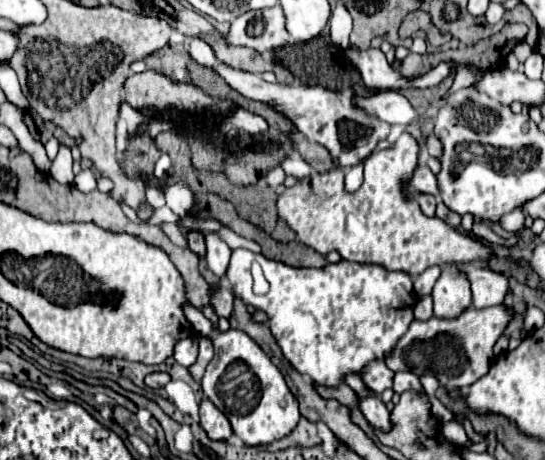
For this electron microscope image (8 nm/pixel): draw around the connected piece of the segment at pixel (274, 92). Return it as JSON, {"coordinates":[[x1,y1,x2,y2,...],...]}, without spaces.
{"coordinates":[[199,38,191,40,191,58,197,60,199,64,209,66,215,72,219,72,225,78,225,82,233,90,243,94,245,98,267,104,269,108,273,108,275,112,285,116,307,140,313,140,313,142,319,142,321,146,325,146,337,168,353,168,353,166,365,162,375,152,377,144,381,140,387,140,387,136,391,132,391,124,381,122,377,116,367,114,363,108,359,108,351,100,351,94,347,94,347,92,333,92,323,86,305,86,305,84,293,84,293,86,285,86,285,84,277,84,277,82,269,84,261,78,261,74,233,70,225,64,217,66,213,50,209,48,209,44,205,44]]}

